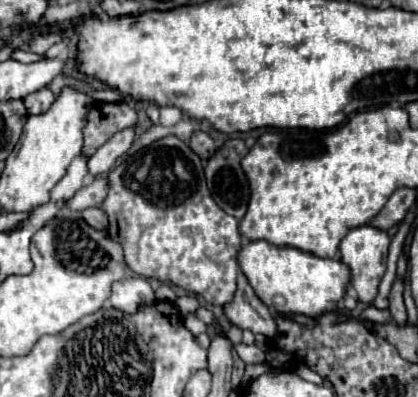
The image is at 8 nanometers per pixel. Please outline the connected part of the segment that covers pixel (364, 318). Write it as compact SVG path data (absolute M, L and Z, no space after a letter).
M369 305L361 315L359 321L361 323L385 323L389 319L389 311L387 313L379 313L379 309L375 309L373 305Z

